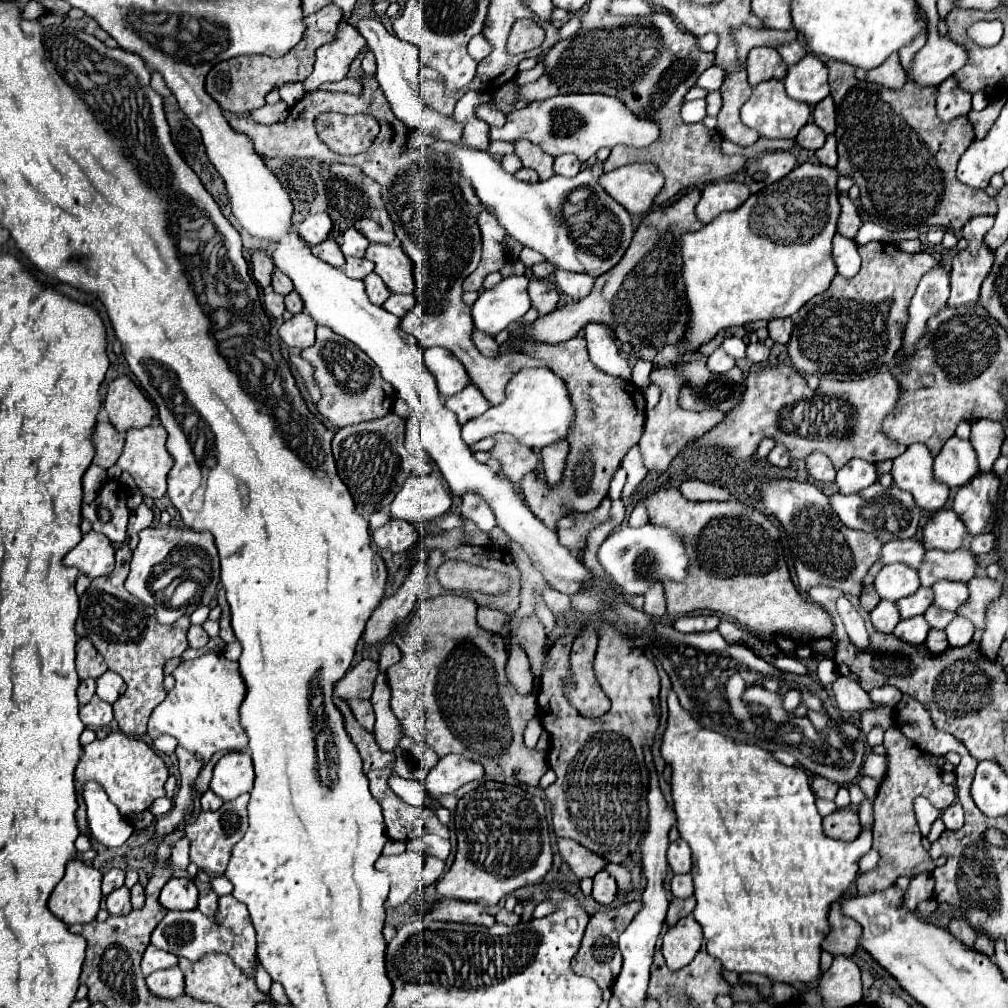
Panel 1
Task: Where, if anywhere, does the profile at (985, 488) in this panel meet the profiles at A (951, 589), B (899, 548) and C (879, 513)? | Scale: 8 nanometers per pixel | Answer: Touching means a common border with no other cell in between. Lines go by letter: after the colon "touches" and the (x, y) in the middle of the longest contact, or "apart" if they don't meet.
A: apart
B: apart
C: apart

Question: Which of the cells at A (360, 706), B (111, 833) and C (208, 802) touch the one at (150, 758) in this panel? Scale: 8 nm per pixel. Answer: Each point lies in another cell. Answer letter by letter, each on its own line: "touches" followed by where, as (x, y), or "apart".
A: apart
B: touches (109, 800)
C: apart

